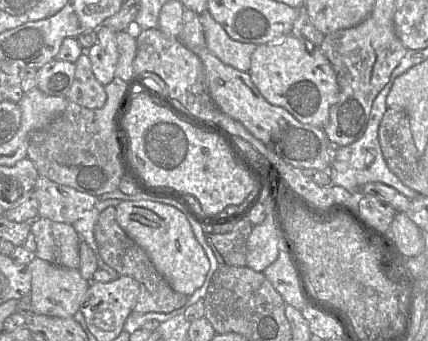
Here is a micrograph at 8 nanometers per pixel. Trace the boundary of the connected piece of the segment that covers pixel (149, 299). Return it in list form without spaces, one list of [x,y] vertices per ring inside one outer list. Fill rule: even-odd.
[[[108,207],[100,212],[94,226],[94,237],[103,261],[119,275],[133,277],[139,283],[139,295],[133,308],[134,312],[169,313],[186,304],[189,296],[174,291],[157,272],[147,253],[119,226],[116,220],[116,207]]]

